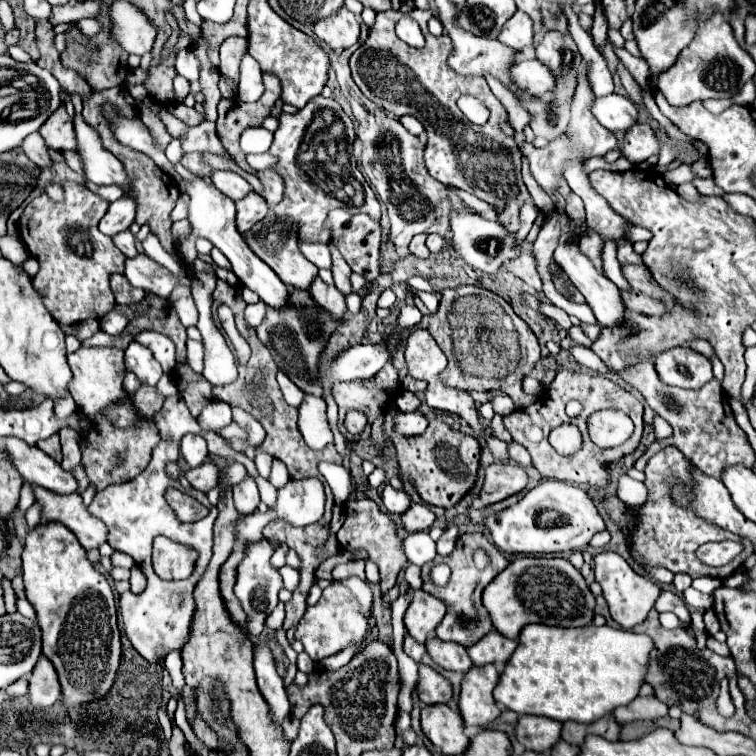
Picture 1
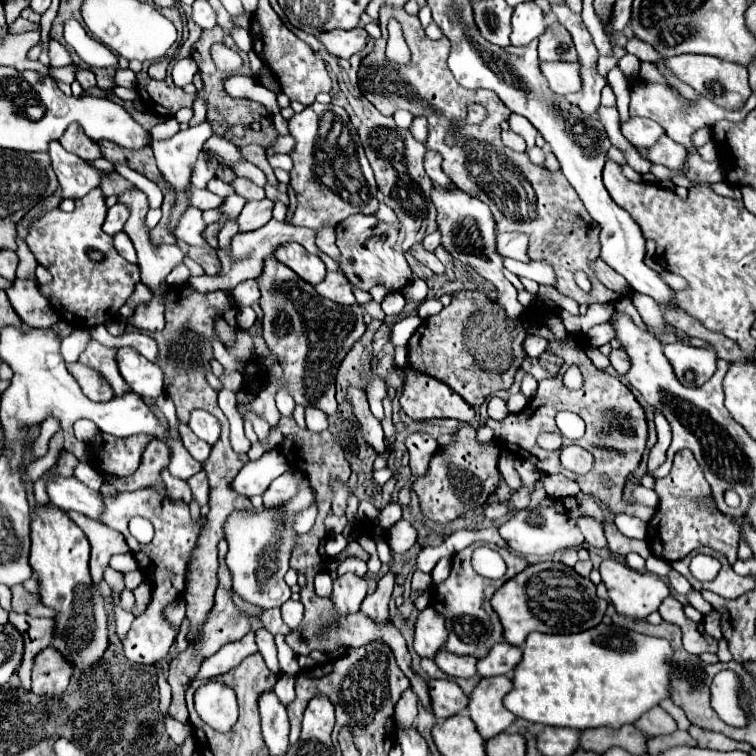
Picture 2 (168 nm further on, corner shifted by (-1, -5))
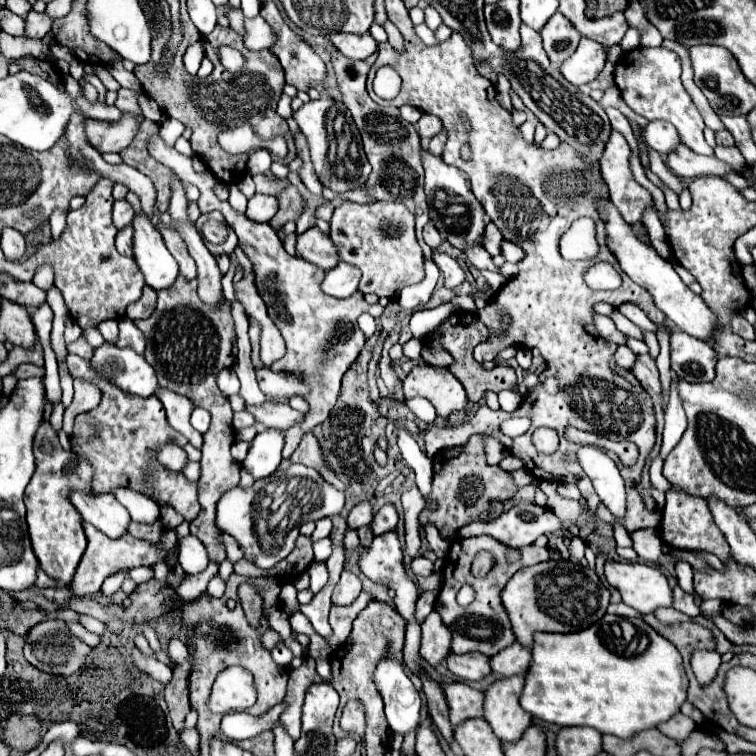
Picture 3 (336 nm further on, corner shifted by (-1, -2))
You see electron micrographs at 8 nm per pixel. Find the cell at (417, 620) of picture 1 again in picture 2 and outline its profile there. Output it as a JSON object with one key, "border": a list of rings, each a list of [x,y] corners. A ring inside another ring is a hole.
{"border":[[[425,607],[415,619],[415,643],[413,649],[421,657],[433,659],[447,639],[445,617],[433,607]]]}

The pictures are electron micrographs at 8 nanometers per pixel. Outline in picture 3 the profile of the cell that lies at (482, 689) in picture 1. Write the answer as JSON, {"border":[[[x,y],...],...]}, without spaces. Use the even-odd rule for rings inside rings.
{"border":[[[523,676],[501,678],[485,692],[485,718],[503,742],[521,740],[523,732],[531,726],[533,716],[519,704],[523,684]]]}

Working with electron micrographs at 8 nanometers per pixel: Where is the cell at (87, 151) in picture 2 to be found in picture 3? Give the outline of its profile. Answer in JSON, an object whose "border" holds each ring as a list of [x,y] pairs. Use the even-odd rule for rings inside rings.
{"border":[[[123,114],[119,122],[87,120],[85,132],[87,132],[87,138],[91,140],[91,144],[95,144],[95,148],[99,148],[101,154],[121,152],[123,148],[127,148],[133,142],[135,132],[139,130],[141,122],[143,122],[143,118],[133,116],[133,114]]]}

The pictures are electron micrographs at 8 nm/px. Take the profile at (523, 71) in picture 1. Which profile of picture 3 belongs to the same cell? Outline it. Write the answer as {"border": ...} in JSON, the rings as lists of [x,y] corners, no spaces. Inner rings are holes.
{"border":[[[583,36],[575,54],[571,58],[567,58],[559,70],[571,84],[581,86],[581,84],[587,84],[597,78],[597,74],[605,66],[605,60],[607,60],[605,46]]]}

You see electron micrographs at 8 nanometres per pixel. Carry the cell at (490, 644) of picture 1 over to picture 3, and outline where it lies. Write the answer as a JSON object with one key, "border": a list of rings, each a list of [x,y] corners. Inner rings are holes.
{"border":[[[515,642],[511,644],[511,648],[505,648],[503,652],[491,658],[491,668],[495,674],[501,676],[515,676],[515,674],[527,674],[529,662],[531,662],[531,650]]]}

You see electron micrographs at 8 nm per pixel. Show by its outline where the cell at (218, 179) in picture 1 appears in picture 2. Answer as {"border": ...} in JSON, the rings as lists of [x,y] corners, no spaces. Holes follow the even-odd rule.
{"border":[[[235,177],[229,185],[231,185],[231,187],[235,189],[235,193],[237,193],[239,197],[243,197],[245,201],[251,201],[251,199],[263,199],[263,197],[265,197],[263,187],[255,185],[253,181],[249,181],[249,179],[245,179],[245,177]]]}

